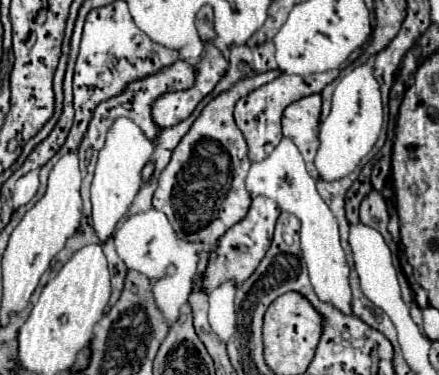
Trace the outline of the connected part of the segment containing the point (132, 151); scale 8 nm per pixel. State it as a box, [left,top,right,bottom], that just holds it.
[91,117,155,241]

